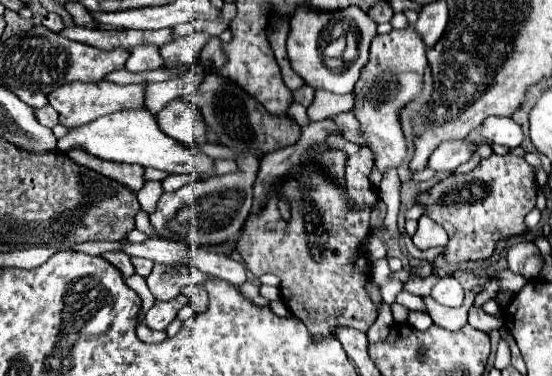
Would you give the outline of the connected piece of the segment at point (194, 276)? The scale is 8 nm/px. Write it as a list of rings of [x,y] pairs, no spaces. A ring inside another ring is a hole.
[[[154,264],[150,276],[146,278],[148,288],[156,302],[172,300],[180,294],[180,290],[188,284],[204,284],[208,276],[190,268],[190,266],[164,266]]]

